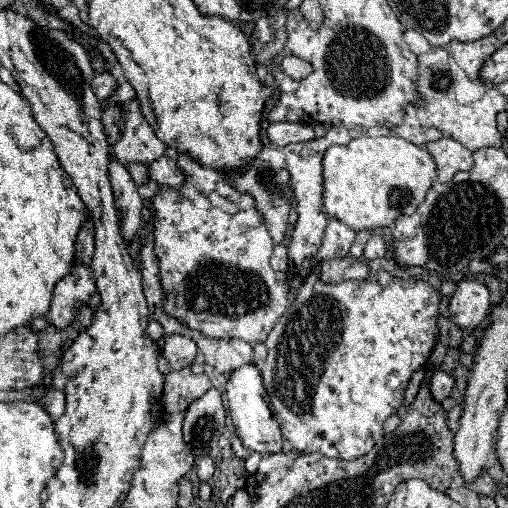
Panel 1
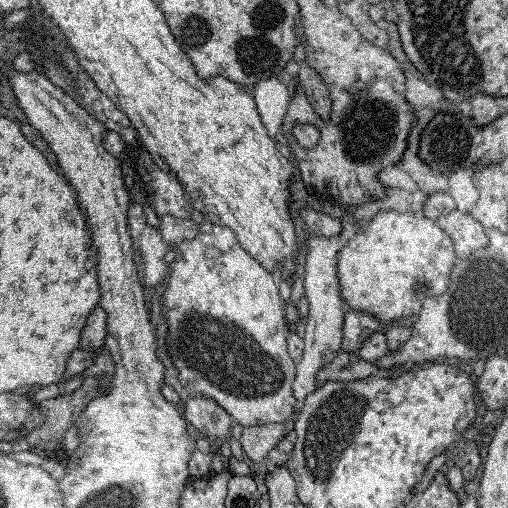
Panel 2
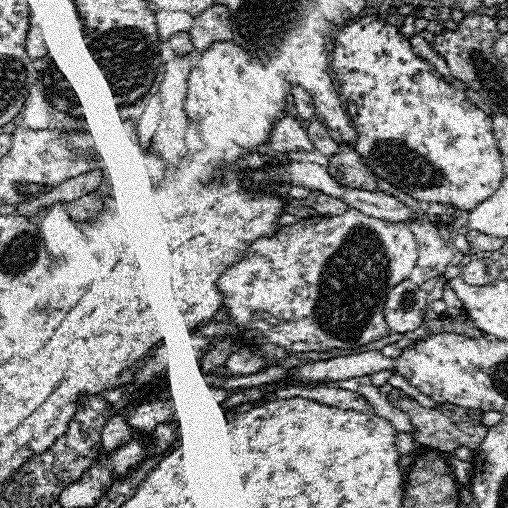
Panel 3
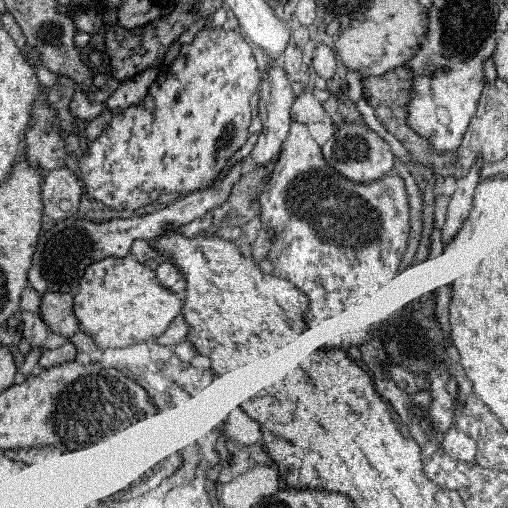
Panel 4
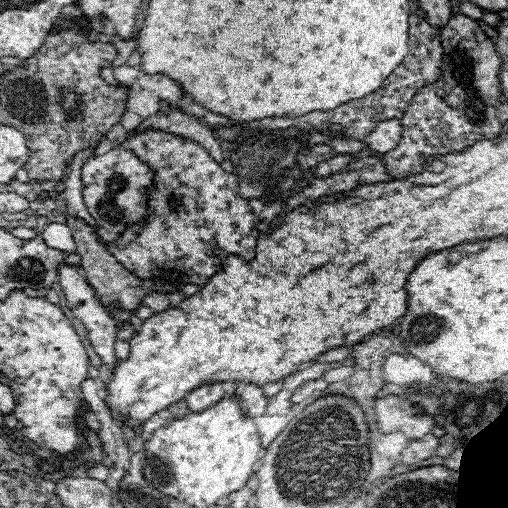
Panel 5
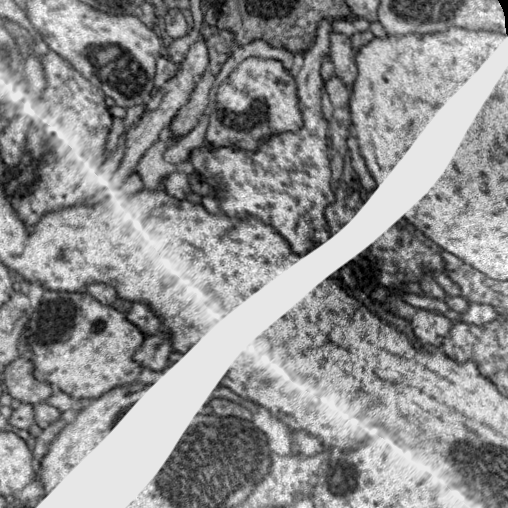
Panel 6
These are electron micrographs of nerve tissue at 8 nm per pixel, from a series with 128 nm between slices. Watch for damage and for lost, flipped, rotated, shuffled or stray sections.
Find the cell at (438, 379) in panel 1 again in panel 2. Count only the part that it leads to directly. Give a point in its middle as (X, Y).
(455, 478)

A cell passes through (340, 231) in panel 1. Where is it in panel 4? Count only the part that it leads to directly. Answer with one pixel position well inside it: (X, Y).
(169, 277)

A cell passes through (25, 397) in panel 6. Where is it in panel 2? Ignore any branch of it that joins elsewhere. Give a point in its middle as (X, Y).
(466, 233)

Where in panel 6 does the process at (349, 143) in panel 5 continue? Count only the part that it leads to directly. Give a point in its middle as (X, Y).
(460, 304)

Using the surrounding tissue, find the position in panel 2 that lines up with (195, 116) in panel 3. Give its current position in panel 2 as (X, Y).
(382, 222)

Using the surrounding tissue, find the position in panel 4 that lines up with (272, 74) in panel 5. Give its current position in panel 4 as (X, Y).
(498, 336)

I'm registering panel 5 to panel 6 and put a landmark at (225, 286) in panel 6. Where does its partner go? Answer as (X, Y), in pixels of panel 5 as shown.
(253, 320)

